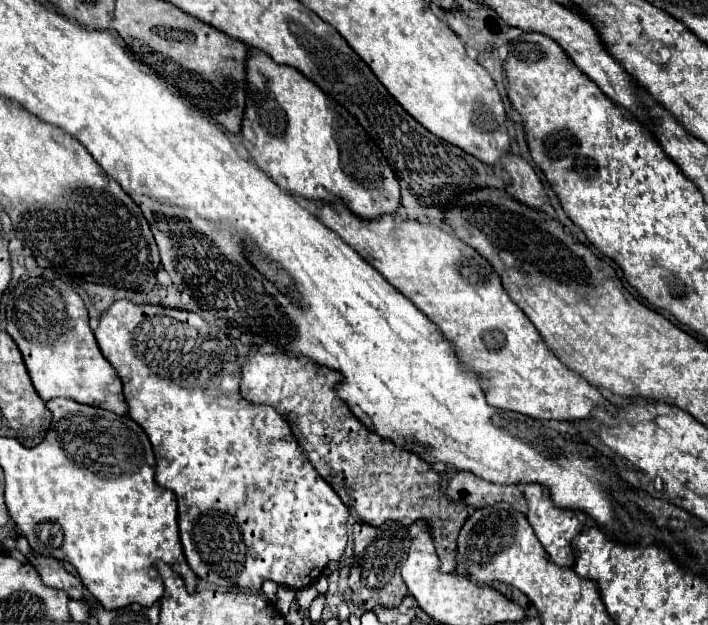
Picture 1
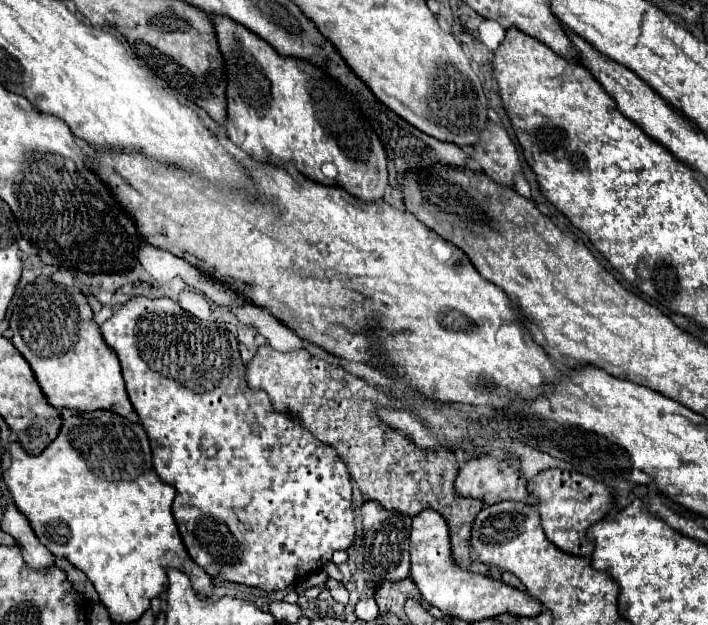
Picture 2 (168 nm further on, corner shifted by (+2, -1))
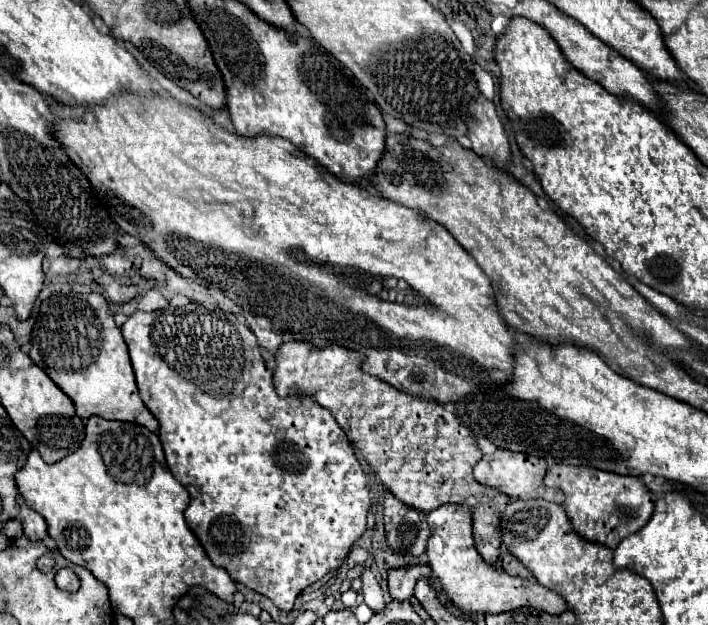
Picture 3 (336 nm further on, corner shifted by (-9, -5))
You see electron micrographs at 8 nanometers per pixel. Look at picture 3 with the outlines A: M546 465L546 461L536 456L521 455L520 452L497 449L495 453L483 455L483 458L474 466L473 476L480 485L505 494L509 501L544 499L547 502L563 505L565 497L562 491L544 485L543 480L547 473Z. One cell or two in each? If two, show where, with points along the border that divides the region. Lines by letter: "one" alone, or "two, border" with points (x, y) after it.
A: one

